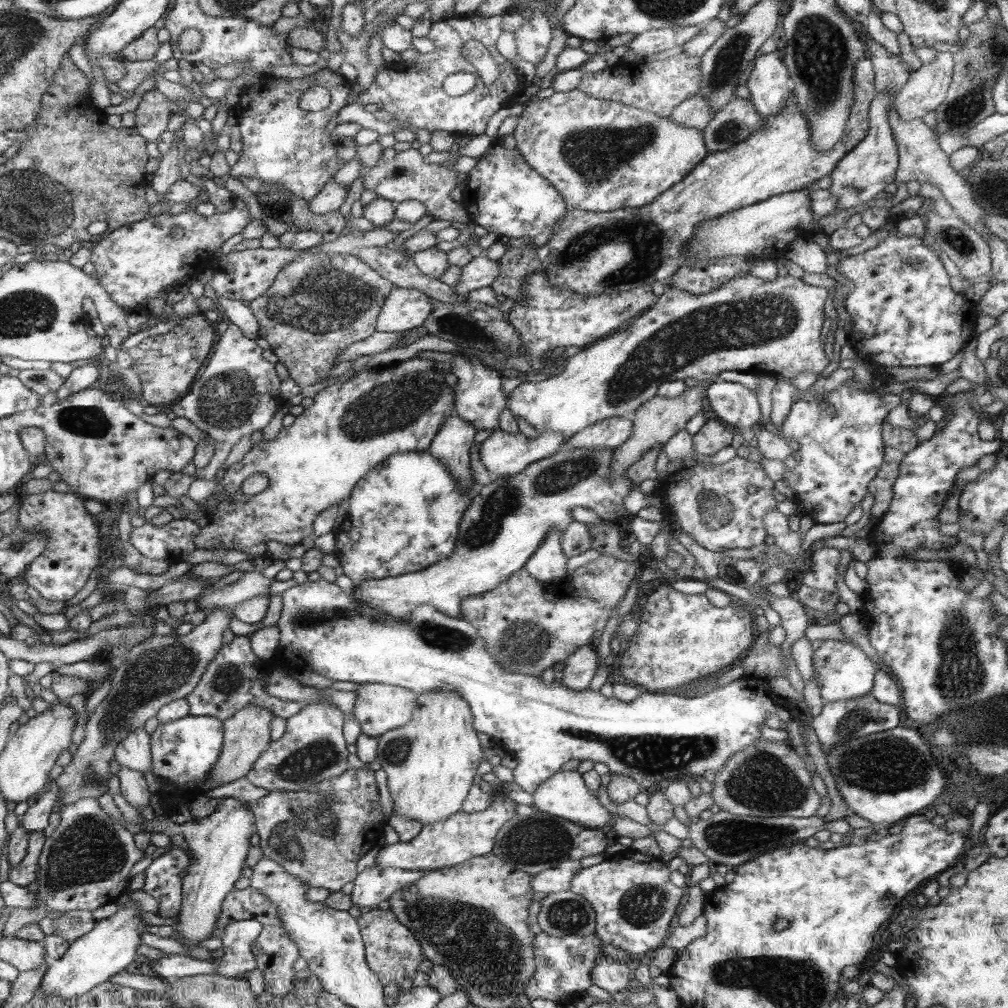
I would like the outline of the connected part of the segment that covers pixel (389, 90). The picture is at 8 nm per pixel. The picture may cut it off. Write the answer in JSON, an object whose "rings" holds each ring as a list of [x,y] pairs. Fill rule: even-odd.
{"rings":[[[507,12],[498,16],[469,16],[443,19],[433,24],[427,38],[436,45],[433,52],[420,53],[415,60],[399,60],[387,64],[384,70],[379,70],[372,85],[359,96],[366,99],[368,104],[376,104],[379,110],[392,113],[396,120],[404,120],[411,126],[426,129],[430,132],[441,130],[456,135],[469,135],[472,137],[484,134],[488,120],[499,108],[511,105],[516,97],[524,92],[527,82],[518,68],[508,62],[496,47],[499,36],[504,32],[516,33],[516,30],[527,22],[520,12]],[[475,40],[482,43],[490,55],[494,57],[500,77],[488,88],[474,88],[464,96],[447,96],[442,89],[443,81],[450,74],[468,72],[477,74],[477,70],[464,59],[461,49],[466,41]]]}

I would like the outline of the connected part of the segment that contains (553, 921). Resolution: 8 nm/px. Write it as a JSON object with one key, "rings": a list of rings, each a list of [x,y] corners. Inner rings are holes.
{"rings":[[[570,889],[548,894],[541,901],[538,924],[550,936],[586,936],[595,932],[595,912],[590,901]]]}

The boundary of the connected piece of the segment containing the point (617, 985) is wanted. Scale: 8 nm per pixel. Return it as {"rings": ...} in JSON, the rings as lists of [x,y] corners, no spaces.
{"rings":[[[604,955],[593,971],[593,982],[608,993],[625,992],[631,982],[630,969],[626,963],[619,963],[612,957]]]}

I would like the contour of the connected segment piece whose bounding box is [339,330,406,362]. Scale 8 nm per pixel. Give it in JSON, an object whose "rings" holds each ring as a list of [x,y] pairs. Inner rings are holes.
{"rings":[[[376,330],[367,339],[356,341],[350,347],[346,347],[344,351],[340,351],[339,362],[356,360],[358,356],[374,355],[383,350],[396,348],[402,344],[405,335],[406,330],[404,332],[380,332]]]}

